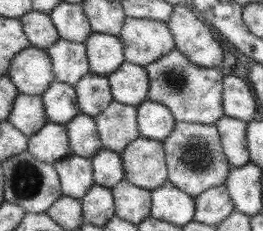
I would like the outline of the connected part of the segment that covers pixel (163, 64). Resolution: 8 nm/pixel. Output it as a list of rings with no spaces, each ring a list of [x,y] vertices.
[[[175,49],[146,66],[150,81],[149,100],[164,103],[173,112],[177,122],[217,123],[226,115],[224,77],[219,68],[200,67]]]

